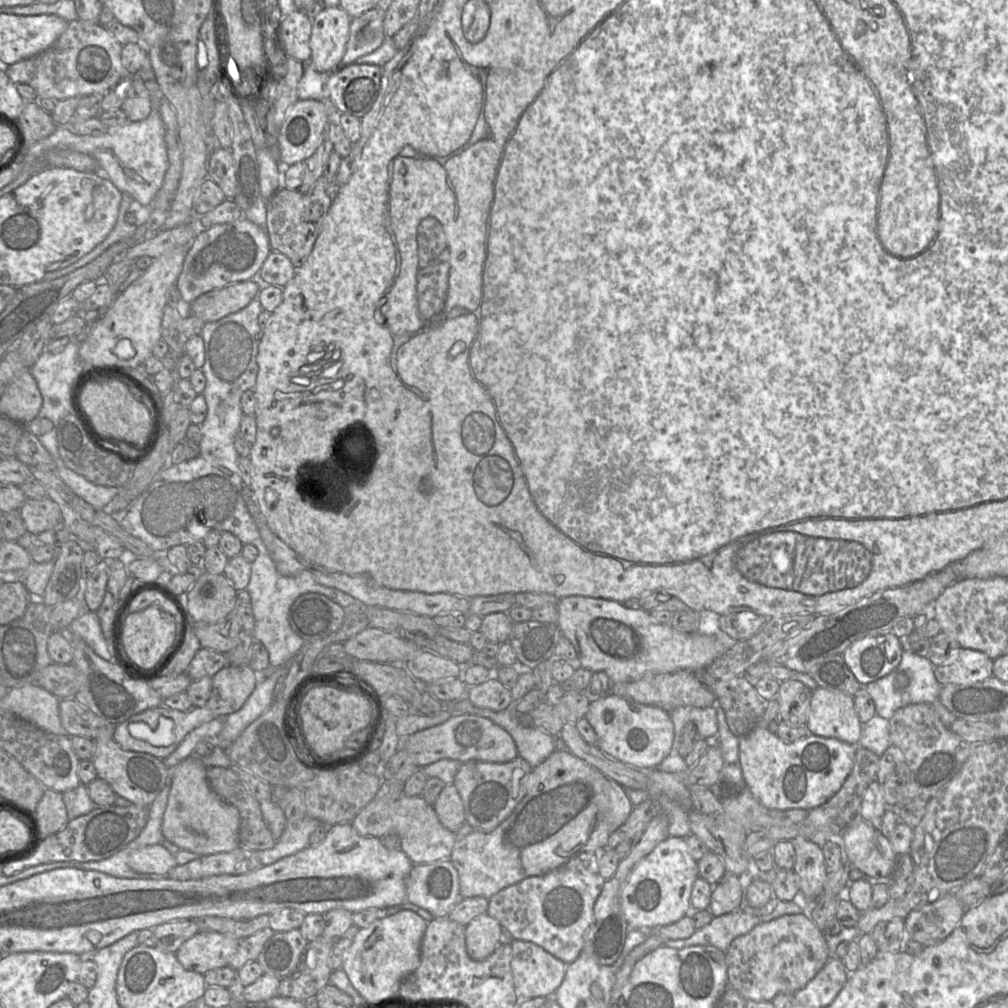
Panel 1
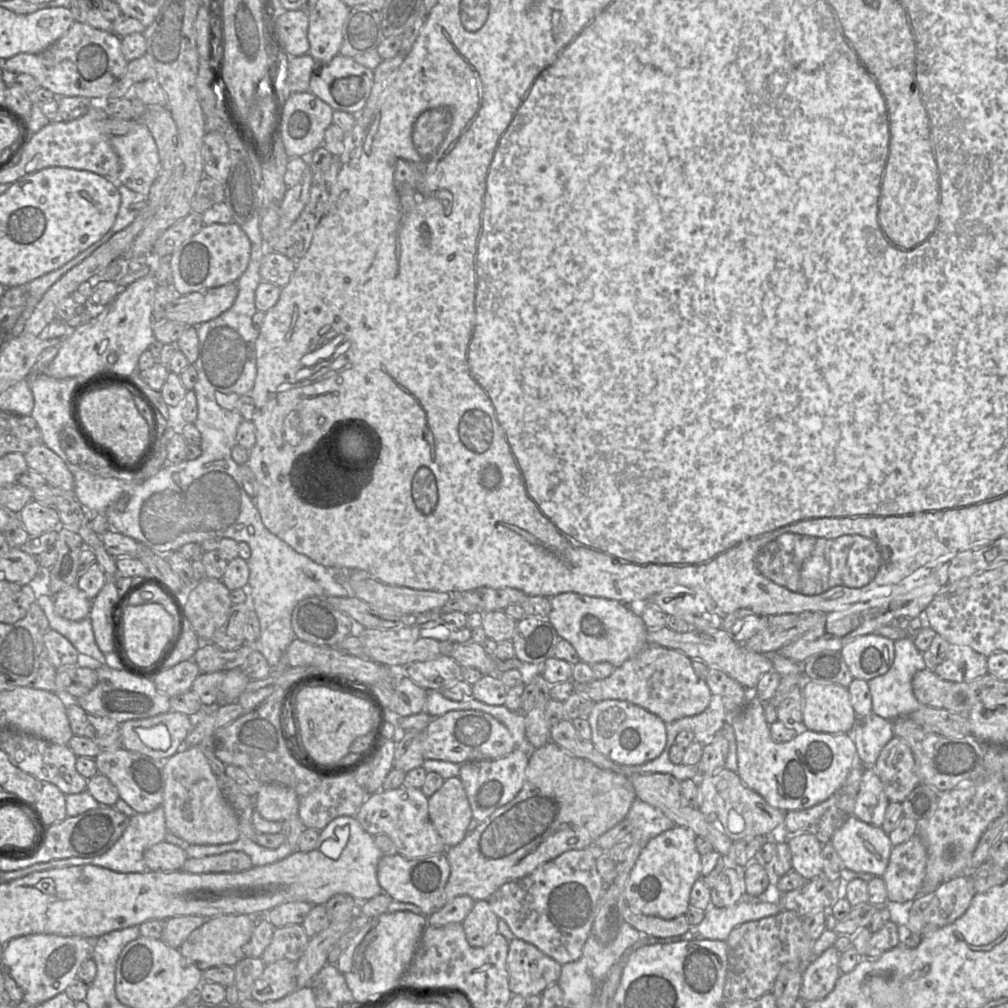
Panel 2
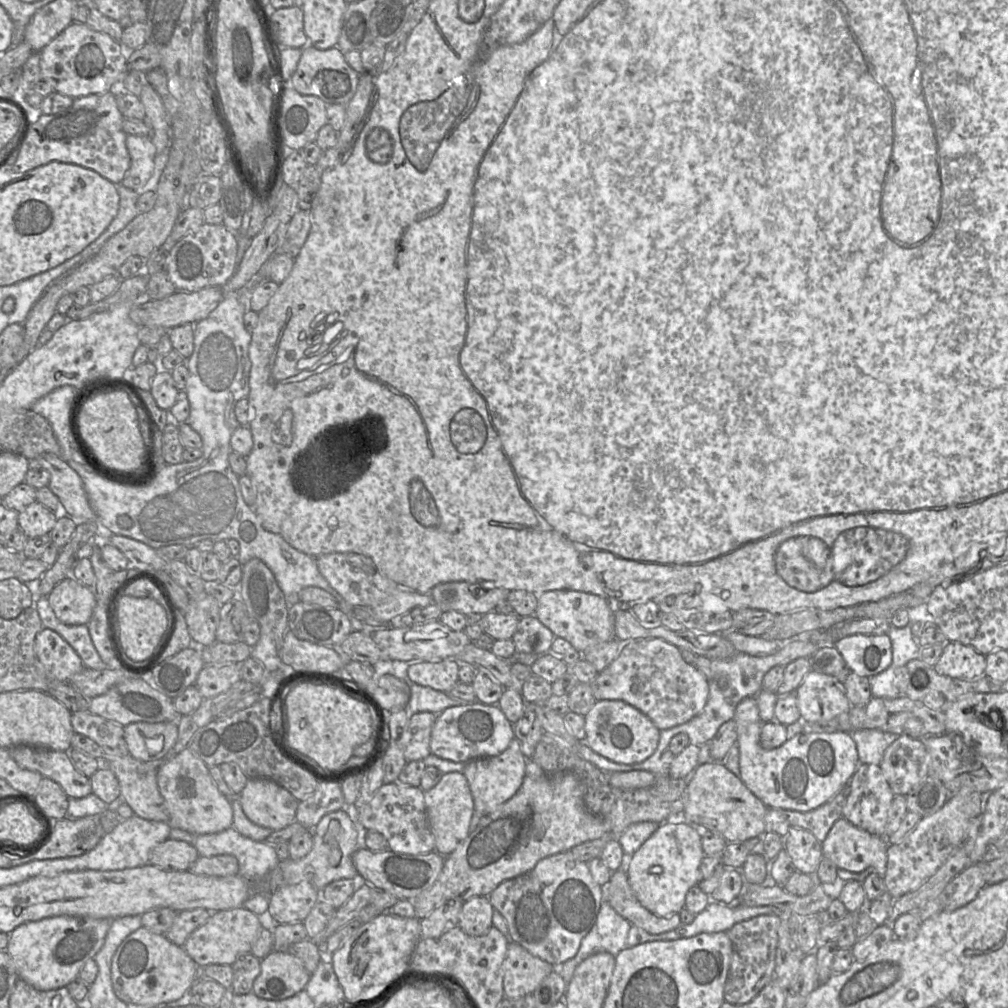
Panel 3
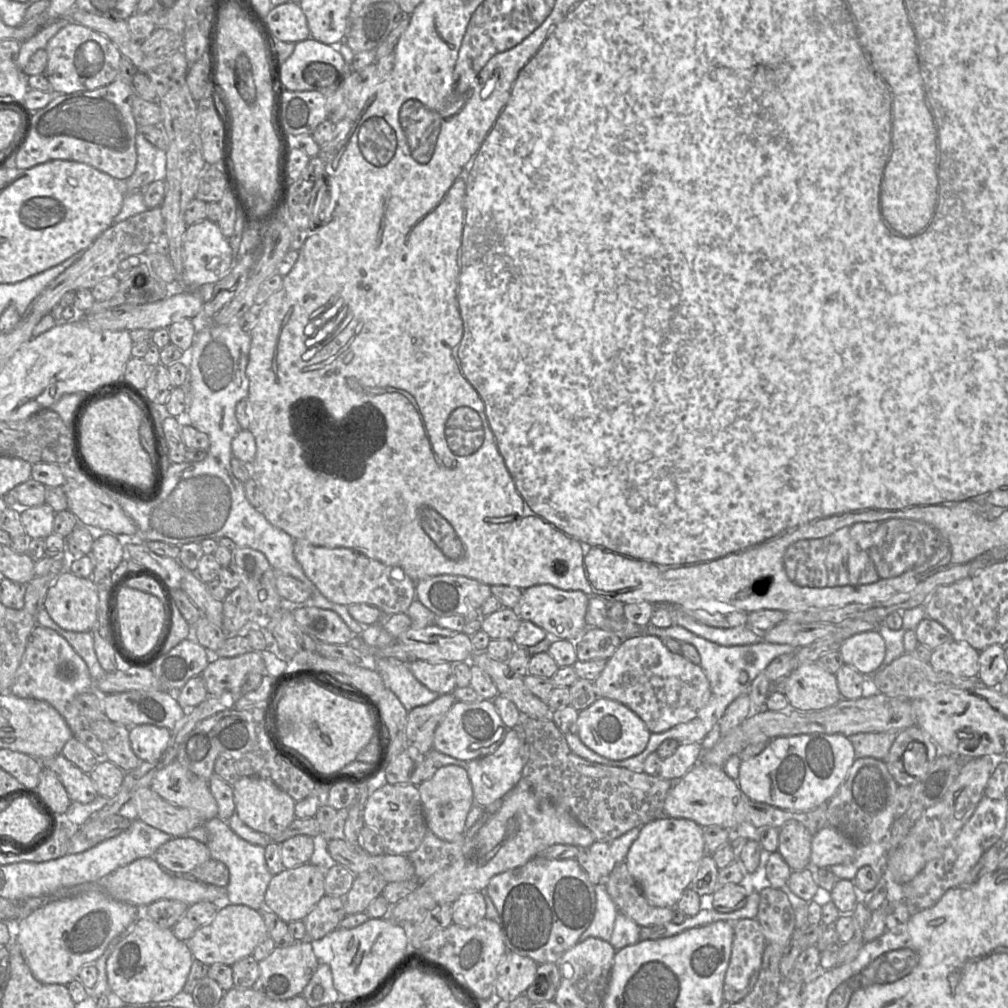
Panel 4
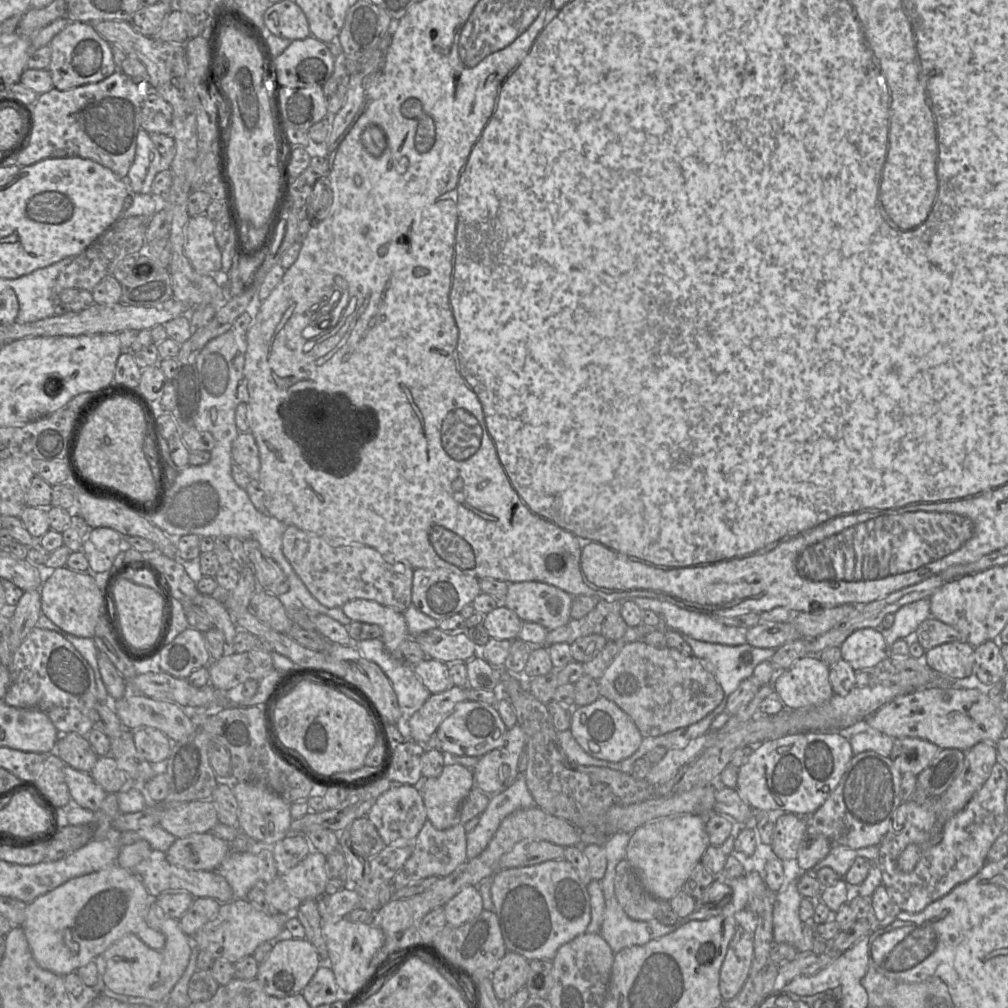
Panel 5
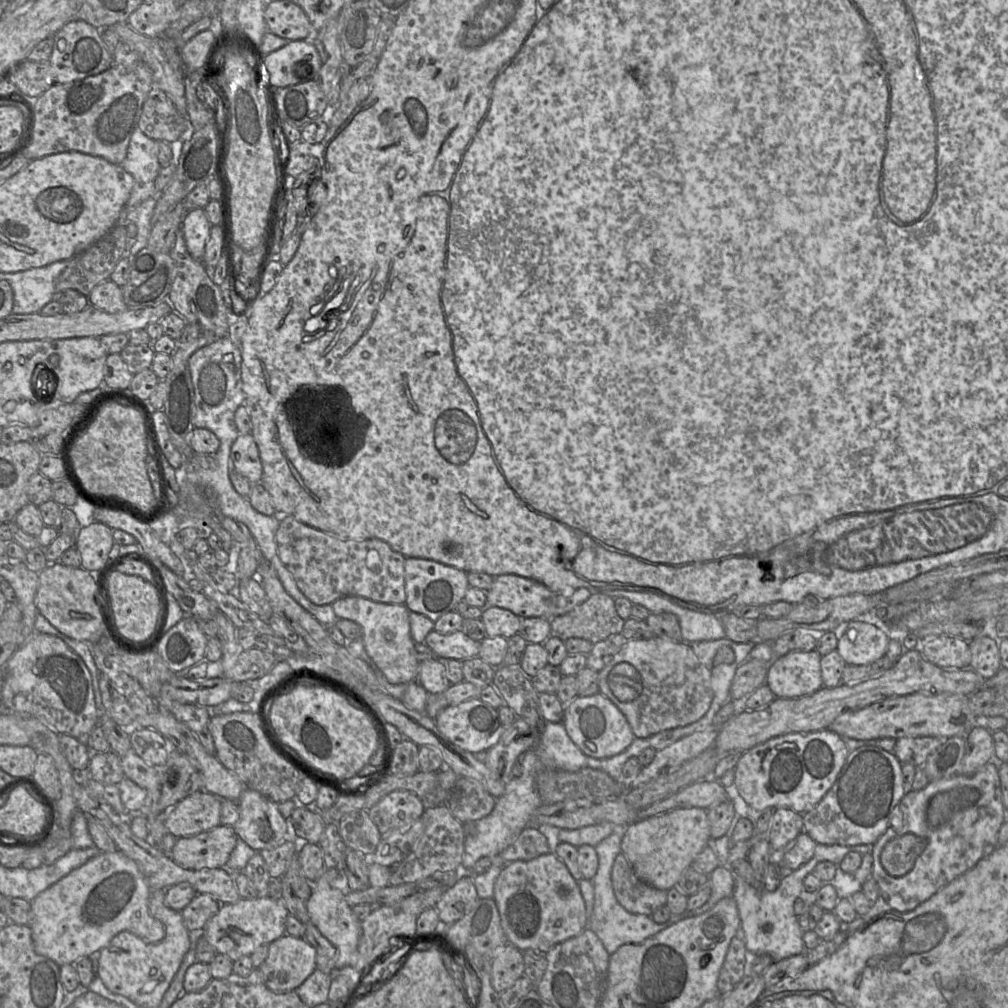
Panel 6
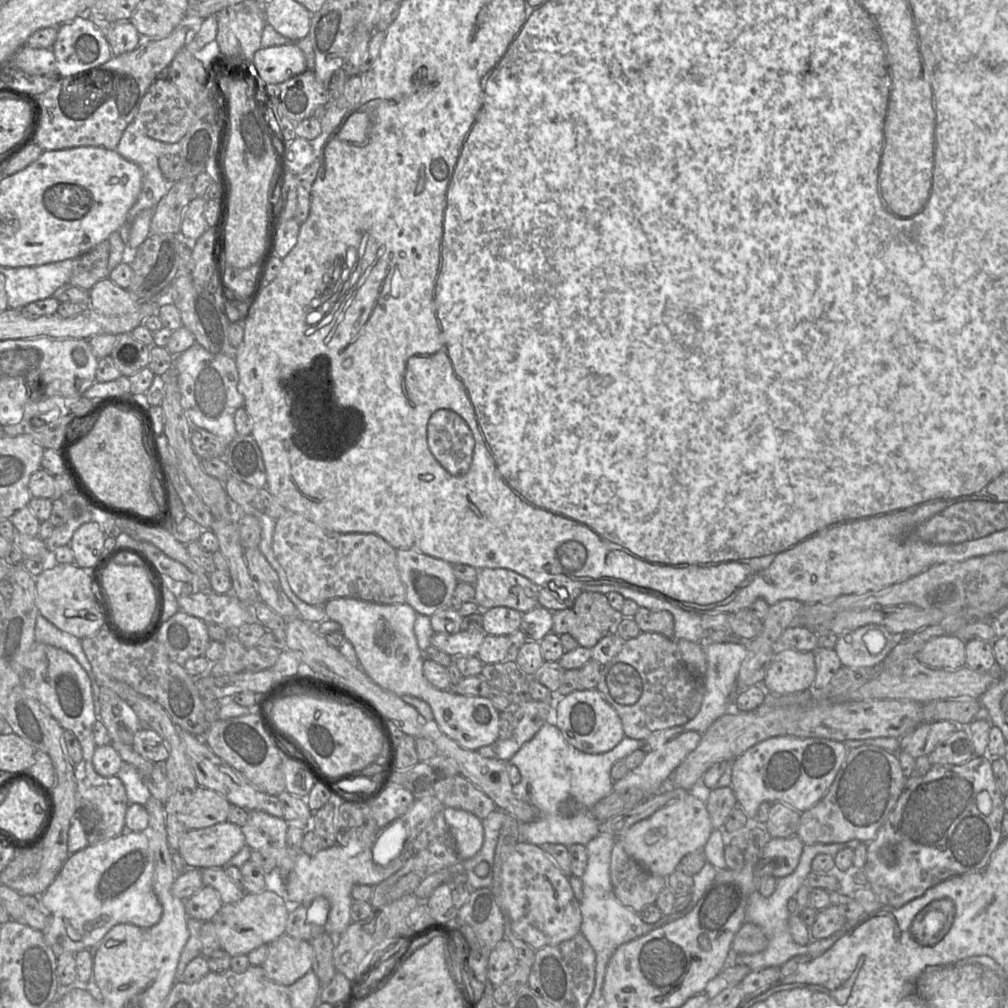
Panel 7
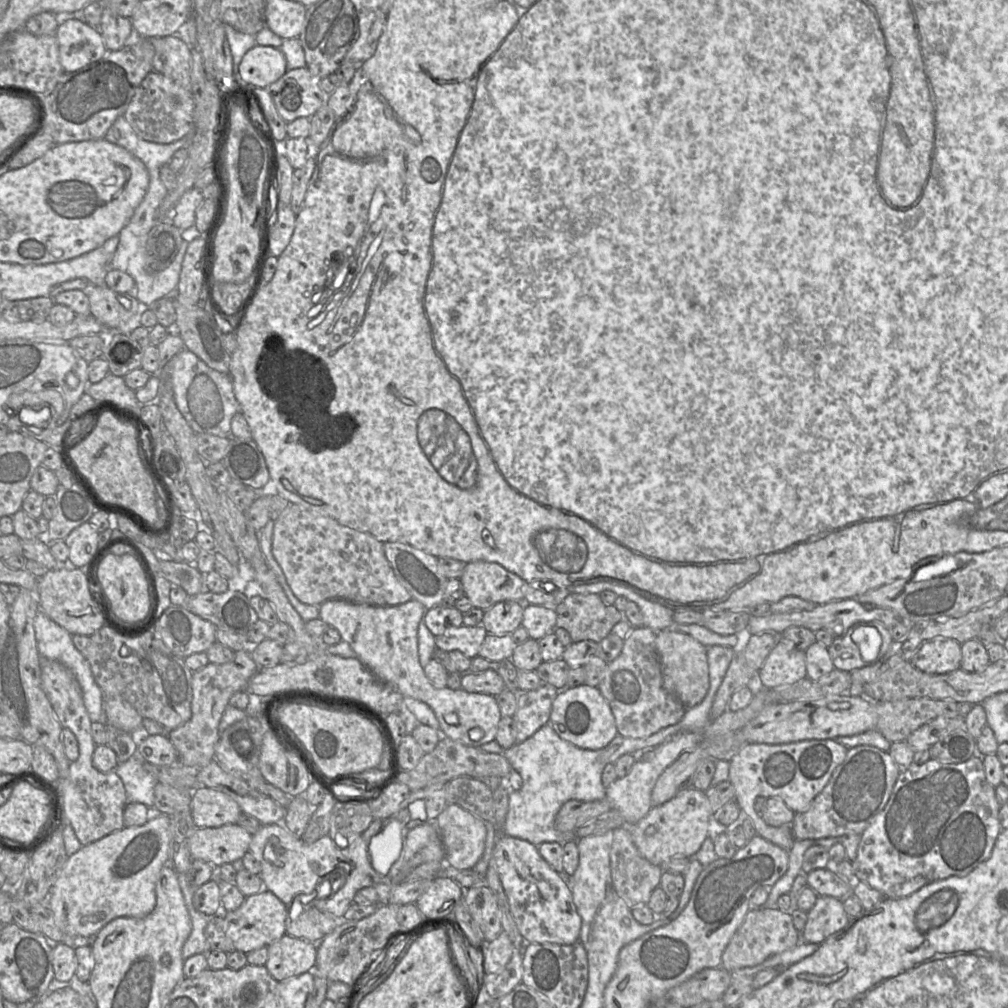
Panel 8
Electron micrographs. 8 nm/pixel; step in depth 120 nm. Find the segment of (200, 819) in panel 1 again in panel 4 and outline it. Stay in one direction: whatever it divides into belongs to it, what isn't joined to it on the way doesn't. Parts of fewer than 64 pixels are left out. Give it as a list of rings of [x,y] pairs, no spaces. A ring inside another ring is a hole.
[[[176,759],[155,774],[150,787],[166,801],[196,810],[205,821],[218,816],[218,805],[208,781],[189,771]]]

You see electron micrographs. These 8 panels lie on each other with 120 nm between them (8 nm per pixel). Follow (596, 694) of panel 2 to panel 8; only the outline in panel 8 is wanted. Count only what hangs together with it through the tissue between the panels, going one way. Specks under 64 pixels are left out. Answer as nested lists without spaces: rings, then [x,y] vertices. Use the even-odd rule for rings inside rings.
[[[633,627],[620,655],[608,663],[598,689],[609,703],[615,717],[618,734],[629,738],[648,737],[676,724],[686,708],[663,688],[661,663],[656,649],[657,632],[648,627]]]

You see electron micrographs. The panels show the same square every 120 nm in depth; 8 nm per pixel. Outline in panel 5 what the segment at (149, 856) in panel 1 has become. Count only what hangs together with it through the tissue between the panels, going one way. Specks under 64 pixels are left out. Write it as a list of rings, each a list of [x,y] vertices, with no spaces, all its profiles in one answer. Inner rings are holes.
[[[206,832],[177,838],[166,857],[171,864],[186,869],[211,871],[220,867],[230,851],[230,843]]]

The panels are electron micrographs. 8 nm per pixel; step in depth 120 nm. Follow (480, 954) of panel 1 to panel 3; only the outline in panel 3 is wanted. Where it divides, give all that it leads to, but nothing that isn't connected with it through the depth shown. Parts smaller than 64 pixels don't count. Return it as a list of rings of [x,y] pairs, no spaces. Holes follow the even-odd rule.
[[[475,896],[464,901],[458,926],[470,936],[485,935],[493,926],[494,907],[487,896]]]

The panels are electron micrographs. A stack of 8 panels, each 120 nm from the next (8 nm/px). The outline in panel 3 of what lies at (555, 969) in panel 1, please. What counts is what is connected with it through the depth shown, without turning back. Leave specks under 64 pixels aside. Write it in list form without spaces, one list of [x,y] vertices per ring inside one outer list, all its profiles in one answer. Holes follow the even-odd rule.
[[[516,942],[508,944],[503,963],[503,989],[508,999],[532,994],[555,967]]]

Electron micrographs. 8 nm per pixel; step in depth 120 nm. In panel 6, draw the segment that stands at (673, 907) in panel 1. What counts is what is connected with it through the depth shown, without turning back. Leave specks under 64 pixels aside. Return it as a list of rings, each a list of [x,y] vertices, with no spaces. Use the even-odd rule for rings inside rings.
[[[699,807],[676,808],[629,825],[622,837],[621,851],[639,879],[668,891],[676,887],[681,875],[711,840],[707,810]]]

